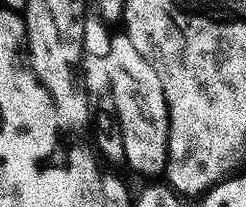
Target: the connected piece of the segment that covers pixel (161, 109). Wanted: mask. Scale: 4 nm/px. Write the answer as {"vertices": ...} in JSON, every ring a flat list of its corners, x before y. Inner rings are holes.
{"vertices":[[117,33,109,41,104,63,110,89,114,93,116,116,122,125,126,167,140,175,152,175,148,177,163,176,168,152,168,110,166,97,162,93,162,81,158,81,154,65,150,65,150,61,146,61,134,45,130,45,130,37,123,33]]}

